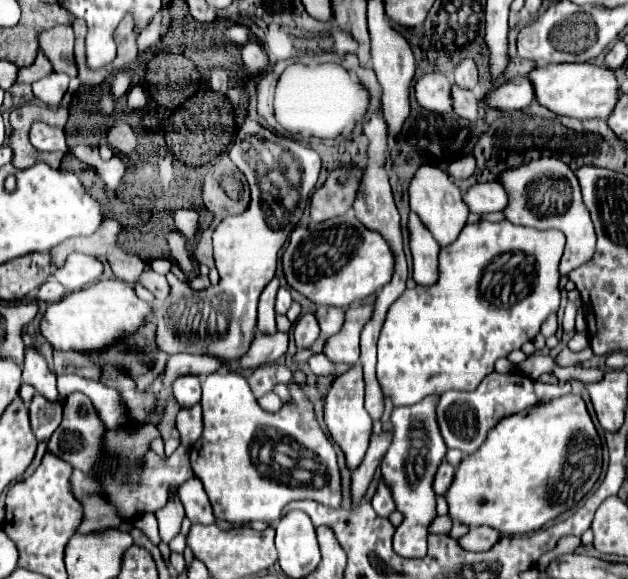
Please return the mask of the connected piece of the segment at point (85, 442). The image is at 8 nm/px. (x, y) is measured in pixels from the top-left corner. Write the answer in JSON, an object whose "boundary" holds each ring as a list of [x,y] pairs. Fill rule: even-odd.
{"boundary":[[[75,392],[67,396],[63,404],[63,422],[49,438],[47,452],[65,460],[71,468],[81,470],[87,478],[101,480],[103,498],[123,522],[133,522],[143,512],[157,512],[167,504],[167,490],[171,484],[179,486],[193,478],[193,470],[189,466],[189,450],[185,446],[179,446],[173,456],[169,456],[169,460],[163,460],[153,450],[145,452],[141,460],[123,460],[105,450],[105,430],[107,428],[99,418],[93,402],[85,394]],[[119,464],[125,464],[125,470],[121,470]]]}

